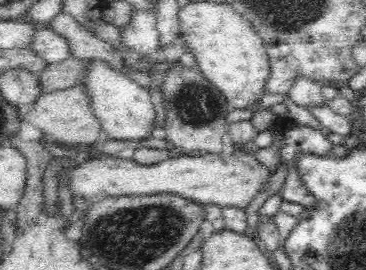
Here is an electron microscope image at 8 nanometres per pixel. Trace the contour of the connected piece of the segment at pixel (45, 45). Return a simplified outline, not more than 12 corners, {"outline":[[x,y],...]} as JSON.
{"outline":[[38,27],[26,48],[48,64],[71,56],[66,40]]}

